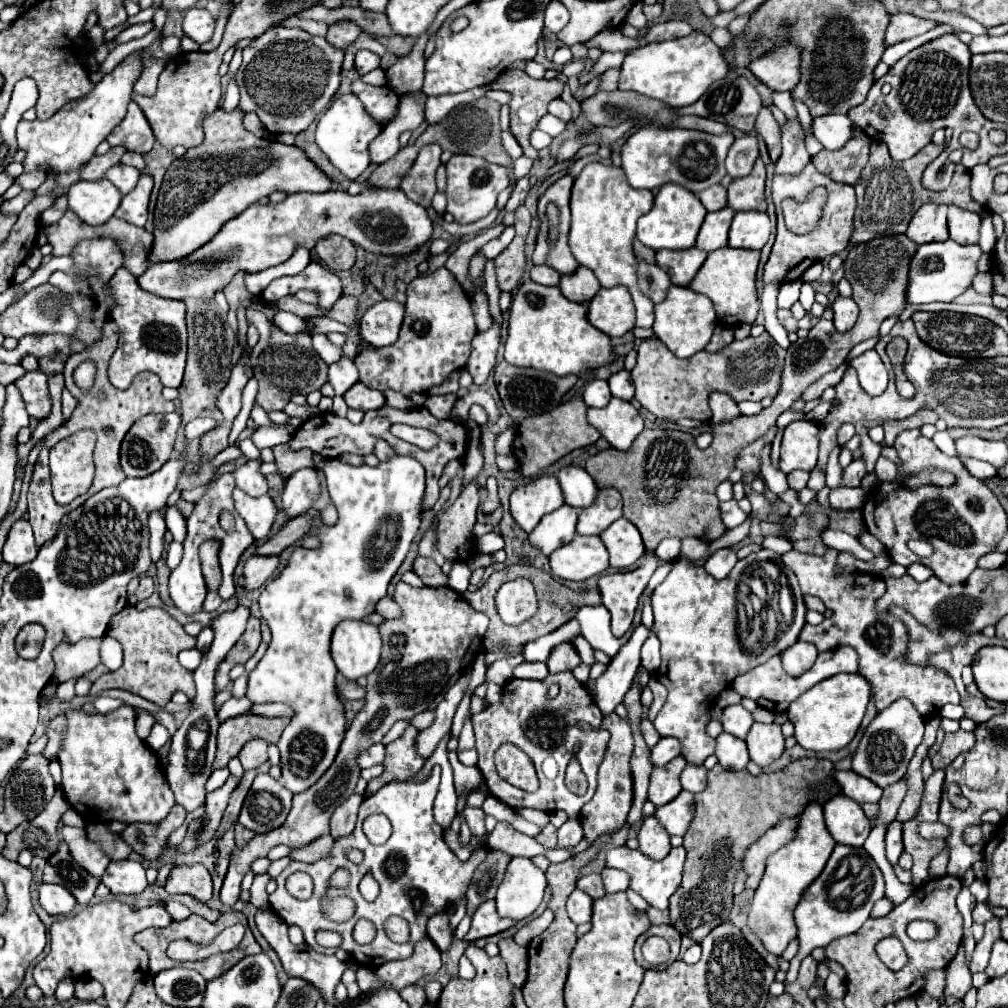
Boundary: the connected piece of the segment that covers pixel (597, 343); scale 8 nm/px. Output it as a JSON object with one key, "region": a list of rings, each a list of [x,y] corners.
{"region":[[[524,282],[516,288],[504,346],[506,362],[552,372],[556,376],[578,376],[606,364],[612,356],[610,338],[588,322],[588,308],[584,304],[570,302],[556,286],[542,286],[536,282]]]}

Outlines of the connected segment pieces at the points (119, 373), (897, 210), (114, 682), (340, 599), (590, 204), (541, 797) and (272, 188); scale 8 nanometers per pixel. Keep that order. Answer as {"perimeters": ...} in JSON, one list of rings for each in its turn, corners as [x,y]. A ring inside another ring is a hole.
{"perimeters":[[[[118,268],[116,274],[108,282],[110,286],[110,296],[114,298],[114,308],[112,308],[112,320],[120,328],[120,346],[116,348],[108,376],[110,382],[118,390],[126,390],[134,376],[150,370],[160,376],[164,386],[178,388],[182,382],[184,374],[184,364],[186,364],[186,306],[180,300],[168,300],[160,296],[152,296],[144,290],[140,290],[136,278],[126,270]]],[[[872,142],[868,164],[864,166],[862,176],[854,186],[856,196],[858,196],[858,208],[856,208],[856,216],[854,216],[854,232],[852,232],[852,238],[850,238],[852,244],[860,244],[860,242],[868,242],[868,240],[874,240],[874,238],[880,238],[880,236],[892,236],[892,234],[906,232],[908,222],[912,220],[916,210],[926,202],[960,206],[964,210],[976,212],[976,214],[980,214],[984,210],[970,196],[970,170],[966,170],[966,168],[956,168],[954,178],[944,192],[928,192],[922,186],[922,182],[920,182],[922,172],[945,148],[946,142],[941,145],[928,144],[918,154],[914,154],[910,160],[894,162],[888,154],[886,144]]],[[[128,606],[124,608],[124,612],[112,616],[108,626],[108,636],[116,638],[122,644],[124,664],[116,672],[100,676],[92,684],[90,696],[96,696],[108,688],[120,688],[138,694],[158,706],[166,706],[176,690],[182,690],[190,700],[196,696],[194,672],[182,668],[176,658],[180,650],[194,648],[194,636],[188,636],[184,628],[164,608],[136,610],[134,606]]],[[[394,456],[388,462],[380,462],[376,468],[360,466],[354,468],[340,460],[326,460],[324,474],[328,480],[328,492],[338,510],[336,526],[320,526],[318,538],[320,548],[306,550],[296,548],[286,564],[286,568],[270,580],[260,594],[260,610],[268,620],[272,630],[270,646],[264,658],[248,676],[246,698],[253,704],[284,702],[294,710],[290,724],[284,728],[278,748],[280,748],[280,768],[282,784],[290,792],[298,794],[308,790],[320,780],[320,776],[334,762],[338,748],[346,732],[346,712],[344,704],[336,692],[336,666],[330,658],[330,636],[332,630],[342,620],[362,620],[374,612],[374,606],[380,598],[386,596],[390,578],[400,568],[412,538],[420,526],[422,514],[422,496],[424,496],[424,468],[412,456]]],[[[588,162],[580,176],[574,178],[570,210],[572,210],[572,228],[570,228],[570,250],[574,258],[588,266],[602,288],[612,288],[624,284],[636,304],[636,326],[650,328],[654,322],[654,302],[638,288],[636,276],[636,256],[632,250],[636,220],[652,208],[652,192],[636,190],[628,184],[626,174],[620,166]]],[[[560,672],[560,674],[548,674],[546,680],[510,680],[504,686],[502,698],[496,704],[486,706],[480,714],[472,714],[472,726],[476,734],[476,750],[478,750],[478,768],[484,776],[484,782],[492,796],[500,798],[510,808],[536,808],[544,812],[564,810],[570,818],[578,818],[582,806],[592,798],[596,790],[596,770],[598,764],[606,752],[608,744],[608,732],[602,728],[602,714],[594,700],[588,696],[584,684],[580,684],[572,672]],[[550,684],[560,686],[560,694],[552,700],[546,698],[546,690]],[[584,720],[594,730],[592,732],[580,732],[576,728],[576,722]],[[504,742],[510,742],[534,762],[540,778],[540,788],[536,792],[524,792],[516,790],[512,784],[506,784],[494,768],[494,750],[498,750]],[[572,756],[578,756],[578,762],[582,764],[582,772],[588,778],[588,792],[584,796],[576,796],[574,792],[568,792],[564,784],[564,772]],[[554,760],[556,762],[556,776],[544,774],[544,762]]],[[[222,108],[218,112],[214,112],[212,116],[206,116],[204,118],[204,142],[196,148],[190,148],[182,158],[174,160],[172,166],[166,170],[166,176],[164,176],[164,184],[162,186],[178,186],[174,198],[166,198],[166,200],[160,200],[160,204],[156,204],[156,210],[162,210],[162,228],[154,228],[154,244],[152,244],[152,252],[148,254],[148,262],[154,262],[154,264],[160,264],[160,262],[174,262],[174,260],[182,260],[186,256],[190,256],[196,248],[202,248],[206,242],[210,242],[218,232],[220,228],[232,220],[234,216],[240,216],[248,206],[260,202],[262,198],[270,196],[272,192],[284,192],[284,194],[296,194],[296,192],[328,192],[332,188],[332,180],[306,156],[306,152],[298,146],[286,146],[282,142],[276,142],[276,140],[264,140],[264,138],[256,138],[254,134],[250,134],[244,126],[242,126],[242,112],[236,108],[232,112],[224,112]]]]}

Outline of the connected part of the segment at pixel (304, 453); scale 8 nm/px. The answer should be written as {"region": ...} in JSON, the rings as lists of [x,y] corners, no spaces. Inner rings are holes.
{"region":[[[278,444],[272,450],[274,450],[278,472],[284,478],[288,478],[290,472],[296,472],[300,468],[314,468],[310,450],[290,450],[288,444]]]}

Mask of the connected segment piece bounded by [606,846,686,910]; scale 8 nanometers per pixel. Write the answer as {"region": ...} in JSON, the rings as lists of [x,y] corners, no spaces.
{"region":[[[622,846],[622,848],[614,848],[614,850],[608,852],[606,866],[626,870],[626,872],[630,874],[630,888],[636,890],[650,906],[654,906],[654,908],[658,908],[658,910],[666,910],[666,908],[668,908],[668,898],[672,896],[672,892],[674,892],[674,890],[678,888],[678,884],[680,884],[684,858],[686,858],[684,846],[672,848],[672,850],[668,852],[668,856],[662,858],[662,860],[654,860],[654,858],[650,858],[650,856],[644,856],[640,850],[630,850],[628,846]]]}

